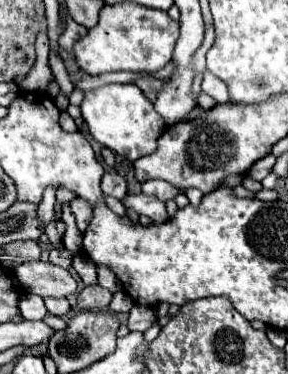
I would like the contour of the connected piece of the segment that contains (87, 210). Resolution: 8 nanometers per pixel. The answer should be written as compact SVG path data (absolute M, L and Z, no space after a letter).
M73 199L73 201L71 201L71 213L75 215L77 227L79 227L79 231L83 233L83 231L87 229L89 221L91 221L91 207L89 207L89 203L83 201L83 199Z

